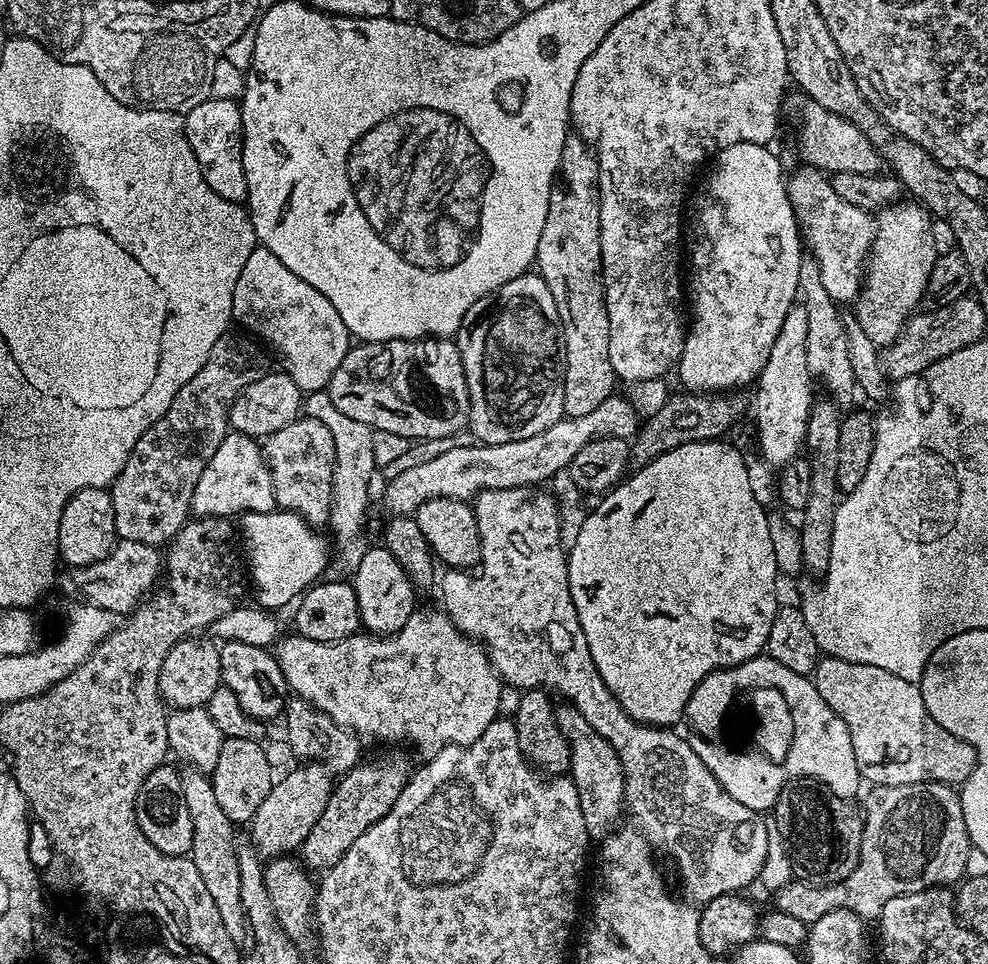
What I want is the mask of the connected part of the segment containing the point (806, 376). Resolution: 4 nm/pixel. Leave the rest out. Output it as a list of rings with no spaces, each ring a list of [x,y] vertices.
[[[793,310],[786,314],[786,322],[782,322],[782,330],[778,330],[778,338],[774,342],[774,350],[770,350],[770,358],[758,377],[760,389],[756,392],[756,424],[760,427],[760,444],[764,456],[772,464],[785,466],[801,455],[808,434],[808,411],[812,409],[814,395],[812,384],[814,377],[806,362],[806,314],[803,310]]]

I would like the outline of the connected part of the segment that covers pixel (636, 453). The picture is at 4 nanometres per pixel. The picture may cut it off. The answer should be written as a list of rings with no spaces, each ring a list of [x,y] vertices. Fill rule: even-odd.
[[[681,391],[681,396],[669,395],[658,411],[651,413],[630,444],[630,464],[633,469],[645,468],[654,458],[695,440],[714,440],[723,437],[744,412],[740,394],[701,394]],[[649,419],[649,420],[648,420]]]

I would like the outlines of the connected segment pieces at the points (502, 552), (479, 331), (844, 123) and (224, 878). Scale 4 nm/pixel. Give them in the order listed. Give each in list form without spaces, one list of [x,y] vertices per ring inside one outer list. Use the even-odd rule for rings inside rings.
[[[529,486],[527,488],[489,488],[488,491],[481,492],[479,496],[475,497],[474,511],[476,513],[476,521],[478,522],[478,530],[480,531],[480,559],[482,561],[482,567],[479,569],[479,572],[481,571],[480,576],[472,576],[476,574],[457,575],[460,577],[457,578],[456,585],[444,596],[444,604],[442,604],[443,611],[447,612],[449,618],[453,620],[457,628],[465,636],[470,636],[473,640],[483,643],[488,654],[488,661],[495,666],[496,675],[500,677],[505,685],[521,690],[542,688],[551,690],[553,693],[561,692],[564,695],[563,699],[571,704],[572,707],[578,709],[582,714],[582,718],[586,718],[586,722],[590,722],[590,726],[594,726],[594,730],[598,730],[598,734],[602,734],[602,738],[606,738],[606,742],[610,742],[610,746],[614,746],[614,750],[624,766],[624,803],[626,808],[647,808],[648,806],[661,808],[742,807],[742,802],[736,801],[735,798],[730,798],[730,794],[726,794],[726,790],[722,790],[718,778],[714,778],[714,774],[710,774],[710,770],[706,768],[702,762],[702,758],[698,758],[698,754],[694,754],[691,743],[683,735],[680,737],[676,733],[676,730],[673,730],[671,727],[658,728],[654,724],[639,724],[621,706],[618,698],[614,698],[614,694],[608,689],[606,682],[602,680],[602,674],[598,674],[598,666],[594,666],[594,658],[590,656],[590,646],[586,646],[586,634],[582,630],[582,622],[578,622],[578,610],[574,610],[574,602],[570,594],[568,558],[564,545],[560,543],[560,505],[551,491],[545,490],[543,492],[544,490],[540,486]]]
[[[519,276],[491,296],[474,302],[466,310],[454,339],[468,384],[468,428],[479,443],[501,444],[534,438],[534,434],[542,434],[542,430],[564,419],[564,338],[554,294],[550,294],[550,286],[546,286],[541,276]]]
[[[805,99],[796,108],[796,128],[800,131],[800,154],[809,168],[819,168],[825,174],[846,171],[864,175],[877,175],[885,167],[878,150],[846,118],[818,106],[818,102]]]
[[[193,766],[186,768],[179,775],[182,782],[182,794],[186,798],[186,810],[190,810],[190,820],[194,830],[190,858],[194,866],[198,866],[198,874],[202,874],[202,882],[206,882],[206,890],[210,890],[210,898],[214,898],[214,906],[218,906],[218,914],[222,914],[222,922],[230,938],[238,942],[247,941],[250,929],[248,913],[242,906],[240,853],[238,843],[236,844],[237,829],[232,820],[226,818],[222,806],[218,806],[218,798],[214,794],[211,779]]]

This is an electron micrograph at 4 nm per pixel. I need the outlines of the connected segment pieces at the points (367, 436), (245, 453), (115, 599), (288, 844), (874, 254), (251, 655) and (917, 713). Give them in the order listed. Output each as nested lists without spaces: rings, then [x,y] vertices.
[[[311,392],[303,401],[303,409],[305,415],[314,417],[314,419],[321,421],[324,426],[331,432],[335,444],[335,462],[336,465],[332,470],[332,502],[331,514],[329,516],[328,530],[332,532],[332,544],[330,550],[330,557],[327,566],[321,576],[323,581],[330,582],[346,582],[355,577],[357,568],[362,558],[367,552],[367,545],[362,545],[362,536],[364,534],[362,528],[366,520],[365,514],[368,510],[370,502],[370,482],[373,474],[376,474],[377,466],[374,462],[374,430],[364,422],[357,422],[354,418],[349,418],[343,414],[329,398],[328,392]]]
[[[229,431],[218,450],[214,450],[214,458],[210,458],[206,470],[202,470],[202,476],[198,478],[198,484],[194,486],[190,512],[196,518],[236,518],[245,512],[270,512],[275,507],[273,496],[274,486],[261,445],[251,436]]]
[[[120,540],[105,560],[79,569],[78,576],[81,580],[80,588],[84,591],[83,599],[87,603],[117,614],[127,614],[151,593],[161,579],[162,552],[154,544]]]
[[[304,762],[299,766],[301,768],[286,773],[273,783],[270,794],[266,794],[250,822],[251,843],[261,857],[272,858],[285,850],[292,850],[288,848],[299,849],[318,818],[322,817],[322,810],[326,810],[326,802],[334,787],[332,769],[323,762]]]
[[[902,203],[883,207],[875,217],[876,237],[872,239],[872,251],[868,254],[864,286],[854,301],[856,320],[862,330],[866,330],[870,342],[878,346],[895,345],[899,341],[908,319],[925,299],[930,270],[934,270],[938,255],[930,242],[929,213],[919,203]]]
[[[226,640],[219,645],[220,679],[238,697],[238,704],[256,720],[271,722],[286,707],[290,689],[275,655],[268,648],[252,646],[250,642]]]
[[[823,657],[818,660],[812,678],[826,704],[846,722],[854,745],[854,758],[860,767],[861,777],[867,783],[869,780],[869,785],[891,790],[899,788],[902,784],[947,782],[956,786],[961,783],[966,764],[964,768],[962,761],[952,760],[952,756],[958,755],[960,748],[962,749],[961,741],[948,739],[945,728],[934,721],[925,708],[921,690],[915,681],[890,674],[880,666],[850,663],[849,660],[836,657]]]

